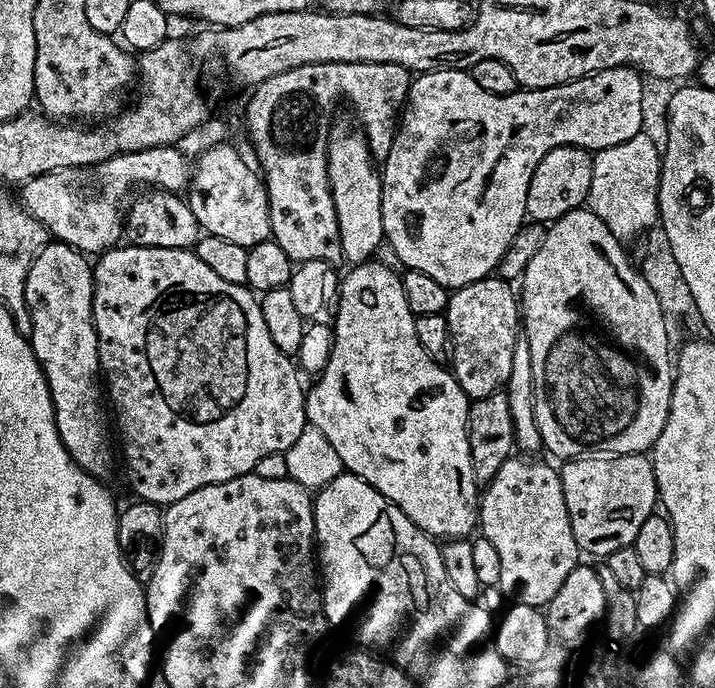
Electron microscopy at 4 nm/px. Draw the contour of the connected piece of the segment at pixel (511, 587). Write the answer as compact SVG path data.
M513 454L494 474L478 500L478 528L498 550L502 574L498 585L518 604L543 609L558 594L566 574L578 563L576 539L562 494L559 471L540 458Z

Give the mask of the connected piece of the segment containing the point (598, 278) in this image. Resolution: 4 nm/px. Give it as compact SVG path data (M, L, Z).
M581 206L562 214L557 220L547 225L538 250L534 250L534 258L530 258L530 266L526 266L523 276L518 281L519 307L522 309L522 335L528 340L530 350L530 366L534 370L532 383L532 401L534 402L534 418L540 431L540 443L549 448L559 458L575 458L585 455L586 450L595 450L600 454L628 454L630 452L647 453L656 443L658 434L668 417L668 407L672 397L672 381L674 379L674 356L668 353L670 337L663 321L662 310L658 298L644 279L641 269L628 261L624 253L625 245L610 232L606 222L598 215Z

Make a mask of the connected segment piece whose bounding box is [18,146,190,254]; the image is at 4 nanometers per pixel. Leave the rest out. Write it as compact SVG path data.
M165 146L163 148L147 148L137 152L122 152L119 156L111 156L102 164L104 184L100 184L99 178L92 173L95 171L85 170L83 167L57 168L54 172L43 172L40 176L32 176L19 185L18 199L35 220L44 223L44 227L59 243L68 244L76 251L85 254L107 252L109 248L117 247L121 243L122 208L120 212L120 199L127 194L130 188L135 184L156 184L152 186L160 190L180 190L189 183L190 164L184 161L184 156L178 149L179 147L176 146Z

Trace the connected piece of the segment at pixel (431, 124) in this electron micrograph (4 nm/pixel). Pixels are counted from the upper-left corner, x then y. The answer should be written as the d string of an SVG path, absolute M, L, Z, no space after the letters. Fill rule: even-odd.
M627 66L623 68L607 68L601 72L592 72L588 76L583 76L577 80L572 80L569 84L559 84L547 89L548 96L548 120L532 120L532 96L528 90L517 90L499 96L490 94L490 90L482 90L478 82L467 71L454 68L440 68L436 72L421 72L412 81L412 89L408 92L407 101L402 109L402 115L398 121L396 137L392 143L392 149L387 158L382 161L383 184L381 186L381 214L382 226L384 227L384 240L394 248L398 258L401 259L405 269L430 274L434 282L442 282L442 286L449 290L464 288L476 280L483 280L491 277L500 265L502 254L510 246L510 242L518 234L518 230L526 223L526 194L530 186L530 178L542 162L542 158L552 148L587 148L589 150L599 150L614 147L624 142L645 127L644 124L644 96L640 93L641 73L634 68ZM568 116L577 116L580 120L564 120Z

